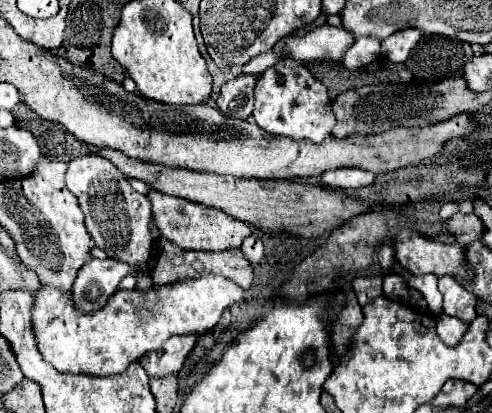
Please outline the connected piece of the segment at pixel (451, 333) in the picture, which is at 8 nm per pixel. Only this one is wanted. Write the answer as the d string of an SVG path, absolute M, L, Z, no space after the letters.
M438 314L438 322L436 322L436 330L438 330L438 336L444 344L448 346L454 346L460 342L460 338L466 334L468 330L468 324L460 322L458 318L452 318L448 314Z

